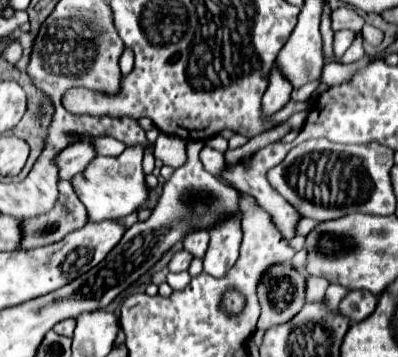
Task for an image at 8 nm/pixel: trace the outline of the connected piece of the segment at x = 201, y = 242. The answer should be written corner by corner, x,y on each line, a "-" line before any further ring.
196,229
184,235
184,249
188,249
194,257
204,257
204,249
208,247
208,231

